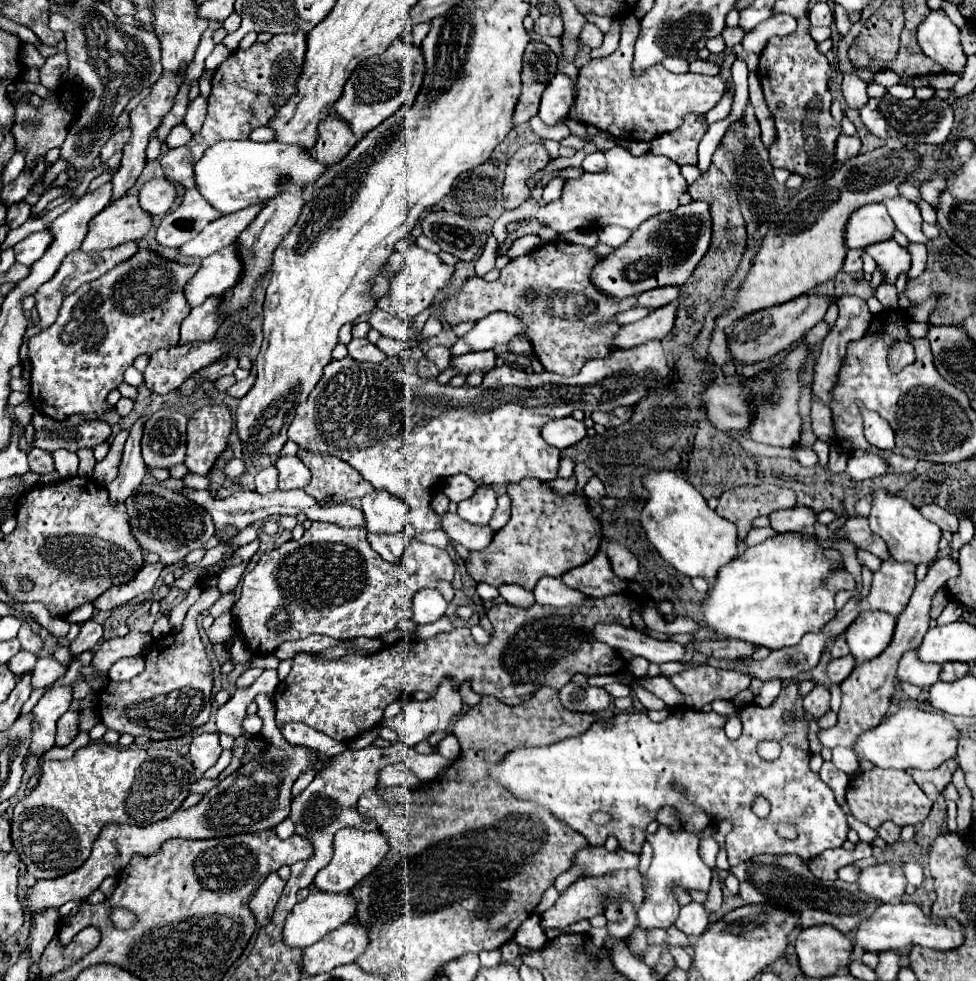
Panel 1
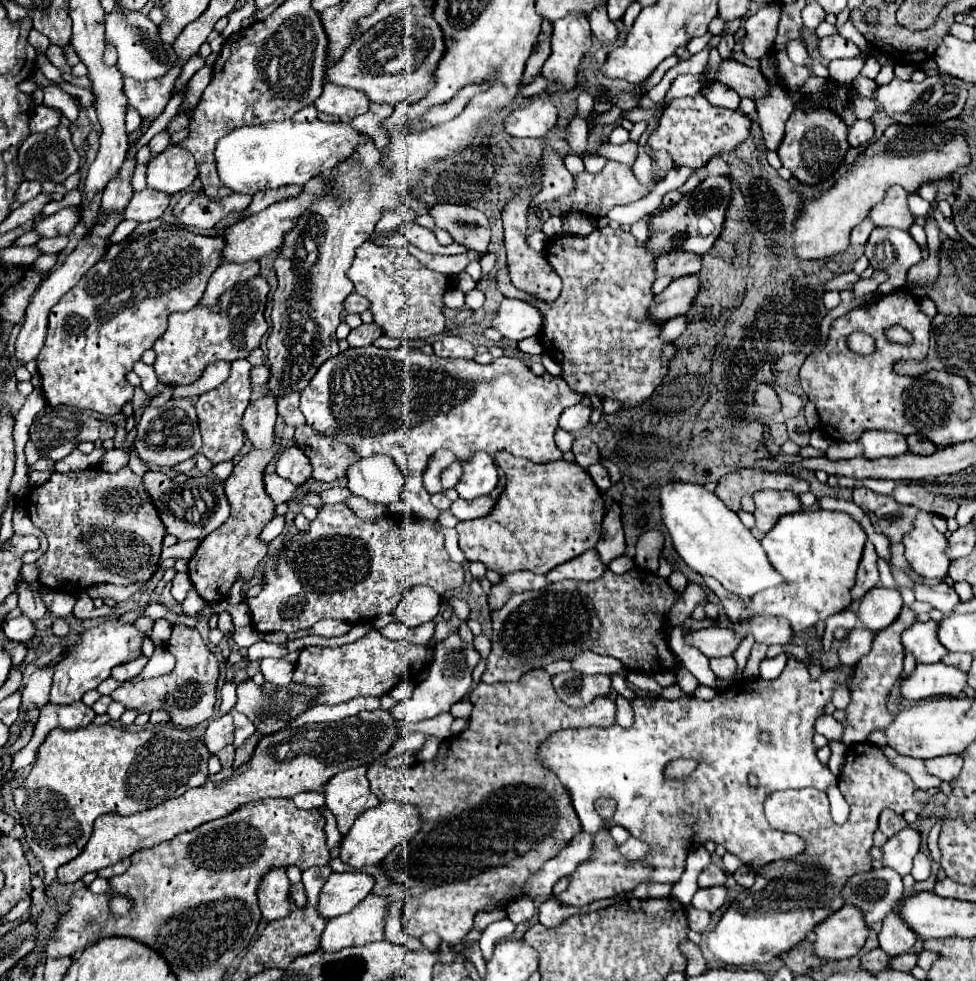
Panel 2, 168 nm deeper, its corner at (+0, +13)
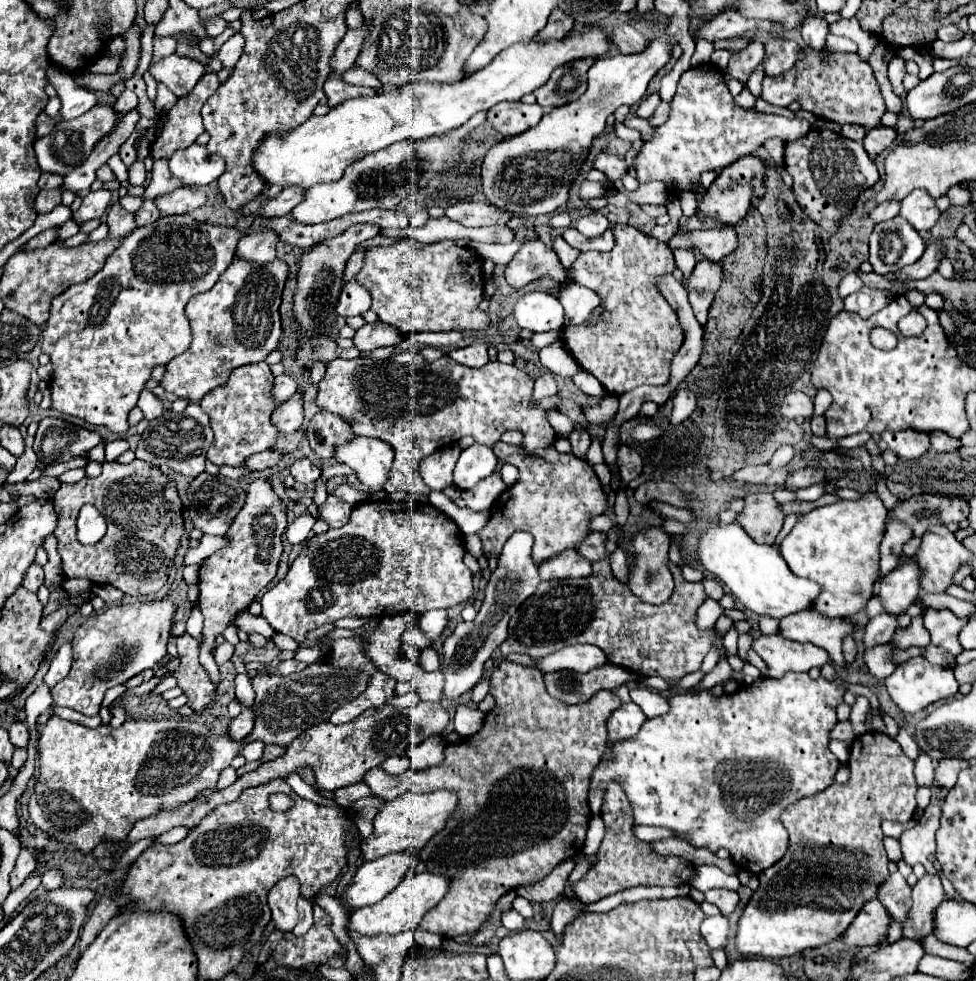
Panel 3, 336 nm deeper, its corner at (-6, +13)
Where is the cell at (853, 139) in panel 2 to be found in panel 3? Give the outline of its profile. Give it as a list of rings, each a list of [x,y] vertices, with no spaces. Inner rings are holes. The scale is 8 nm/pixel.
[[[878,126],[874,130],[868,130],[866,132],[866,138],[864,138],[864,148],[866,152],[870,154],[870,158],[874,160],[880,152],[884,152],[894,140],[896,140],[896,130],[894,128],[886,128],[886,126]]]

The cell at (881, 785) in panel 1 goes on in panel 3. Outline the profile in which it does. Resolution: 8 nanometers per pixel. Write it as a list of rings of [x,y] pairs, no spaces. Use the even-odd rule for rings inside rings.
[[[868,730],[854,738],[850,748],[850,778],[846,784],[832,784],[816,796],[808,796],[782,812],[782,824],[790,834],[790,846],[782,860],[760,874],[760,888],[750,898],[738,922],[736,948],[744,956],[784,958],[806,948],[816,948],[836,940],[852,924],[860,908],[876,898],[878,886],[886,882],[888,856],[882,846],[882,820],[908,822],[916,810],[914,762],[902,752],[898,742],[884,732]]]

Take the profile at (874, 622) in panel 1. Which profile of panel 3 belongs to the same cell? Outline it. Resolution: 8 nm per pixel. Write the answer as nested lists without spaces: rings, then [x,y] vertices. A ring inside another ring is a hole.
[[[910,560],[896,566],[890,574],[880,580],[880,600],[888,614],[902,614],[910,604],[916,602],[920,590],[918,562]]]

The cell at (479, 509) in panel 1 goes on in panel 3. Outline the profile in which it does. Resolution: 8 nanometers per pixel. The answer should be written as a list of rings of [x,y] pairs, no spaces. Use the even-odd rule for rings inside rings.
[[[472,444],[462,450],[456,468],[454,468],[454,486],[460,490],[468,490],[476,486],[480,480],[496,472],[498,458],[492,448],[482,444]]]

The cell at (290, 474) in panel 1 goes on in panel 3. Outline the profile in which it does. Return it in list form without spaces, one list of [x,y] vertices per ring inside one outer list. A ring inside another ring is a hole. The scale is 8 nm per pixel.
[[[300,458],[300,460],[296,460],[296,462],[292,464],[290,474],[296,478],[296,482],[302,482],[302,484],[306,484],[306,486],[312,486],[312,484],[320,478],[322,470],[316,468],[308,458]]]

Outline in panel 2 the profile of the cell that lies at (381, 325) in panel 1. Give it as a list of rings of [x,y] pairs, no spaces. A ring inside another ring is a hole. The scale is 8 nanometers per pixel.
[[[350,294],[348,296],[348,300],[346,300],[346,312],[358,312],[358,314],[362,314],[362,312],[366,312],[370,308],[370,302],[368,302],[368,298],[364,298],[364,296],[360,296],[360,294]]]

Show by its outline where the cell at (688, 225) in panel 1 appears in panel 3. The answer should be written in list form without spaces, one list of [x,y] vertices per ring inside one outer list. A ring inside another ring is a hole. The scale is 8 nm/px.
[[[744,156],[738,162],[726,166],[724,170],[720,170],[718,178],[712,182],[708,192],[704,192],[704,196],[700,198],[698,216],[710,216],[720,226],[738,224],[746,216],[752,198],[760,198],[764,194],[764,174],[766,174],[766,164],[758,156]]]

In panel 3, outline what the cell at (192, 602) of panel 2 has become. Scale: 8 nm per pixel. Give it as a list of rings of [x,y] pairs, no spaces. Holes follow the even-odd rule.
[[[194,606],[194,608],[192,608],[192,614],[190,614],[188,622],[186,622],[186,628],[188,628],[186,632],[188,632],[190,636],[202,638],[202,628],[204,628],[204,620],[202,620],[202,614],[200,614],[198,606]]]

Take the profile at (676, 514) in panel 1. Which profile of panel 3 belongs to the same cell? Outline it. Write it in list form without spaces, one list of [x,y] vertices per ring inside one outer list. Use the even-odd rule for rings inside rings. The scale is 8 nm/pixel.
[[[710,524],[706,534],[698,542],[700,564],[712,572],[730,592],[758,616],[784,618],[814,606],[814,600],[822,592],[822,586],[810,580],[802,580],[790,572],[782,554],[776,548],[762,546],[748,538],[748,534],[736,524]]]

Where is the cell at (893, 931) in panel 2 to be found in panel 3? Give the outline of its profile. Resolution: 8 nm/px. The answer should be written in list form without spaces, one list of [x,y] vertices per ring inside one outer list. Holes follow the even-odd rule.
[[[924,874],[912,888],[912,910],[910,918],[904,922],[904,936],[922,940],[934,932],[934,910],[938,902],[946,898],[940,876]]]

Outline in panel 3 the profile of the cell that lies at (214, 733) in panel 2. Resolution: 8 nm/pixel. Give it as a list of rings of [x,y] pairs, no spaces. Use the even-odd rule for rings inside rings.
[[[246,708],[246,710],[242,710],[242,714],[238,718],[234,718],[230,722],[230,732],[228,734],[234,740],[242,740],[252,732],[252,728],[254,728],[254,712],[250,708]]]

